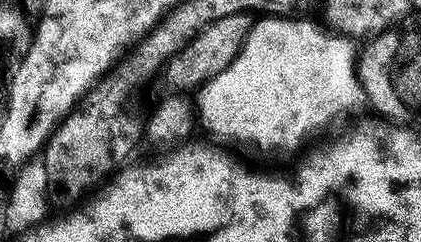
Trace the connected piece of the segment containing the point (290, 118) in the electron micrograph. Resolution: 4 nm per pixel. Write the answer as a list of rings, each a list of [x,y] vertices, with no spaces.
[[[263,16],[252,25],[243,41],[241,49],[235,53],[232,62],[223,69],[217,76],[208,78],[202,86],[198,87],[199,106],[197,102],[197,122],[203,125],[213,137],[214,141],[219,142],[244,142],[247,146],[260,146],[263,150],[295,150],[310,134],[315,134],[318,130],[326,128],[330,122],[335,122],[338,118],[343,118],[346,114],[355,114],[362,106],[365,106],[365,95],[363,85],[359,79],[359,68],[357,65],[357,46],[347,35],[338,32],[332,32],[322,25],[314,26],[311,20],[300,20],[297,18],[273,18]]]

